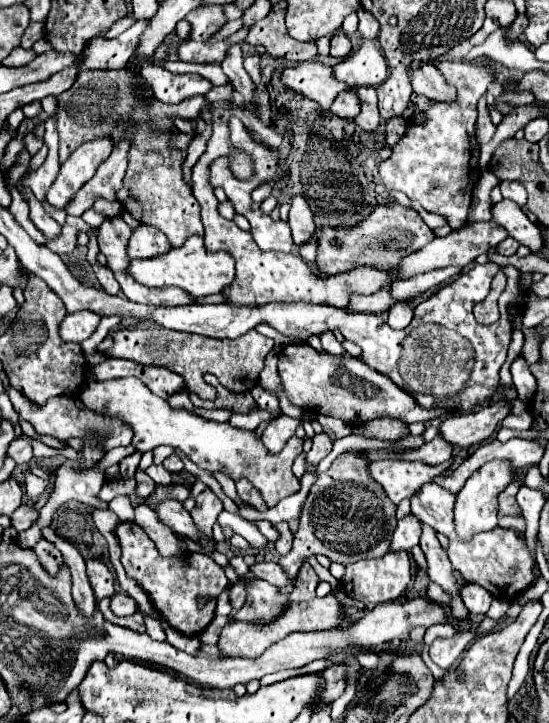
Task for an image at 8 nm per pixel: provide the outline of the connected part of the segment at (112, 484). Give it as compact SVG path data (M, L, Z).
M119 477L112 481L106 481L98 497L102 501L109 502L119 495L131 495L135 492L136 485L133 477Z

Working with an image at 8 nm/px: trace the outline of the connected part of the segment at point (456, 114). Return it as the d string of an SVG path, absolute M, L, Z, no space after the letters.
M433 61L445 81L455 87L457 97L453 101L433 101L433 105L425 111L423 123L409 123L405 135L393 147L393 155L379 163L379 175L387 189L403 191L409 199L421 203L427 213L441 215L447 219L451 229L459 229L467 223L469 205L471 205L471 191L479 179L479 143L475 139L475 123L477 123L477 103L487 93L487 87L495 81L497 71L491 65L479 65L471 61Z

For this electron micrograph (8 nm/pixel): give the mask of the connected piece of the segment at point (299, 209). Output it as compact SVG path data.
M297 195L291 199L291 211L289 211L287 223L293 231L295 245L303 245L303 243L311 241L311 237L315 233L315 223L313 223L313 213L303 197Z

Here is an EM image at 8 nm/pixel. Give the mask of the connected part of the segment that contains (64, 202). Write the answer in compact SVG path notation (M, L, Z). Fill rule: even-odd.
M109 135L93 139L77 147L71 157L61 165L61 171L47 193L47 203L55 209L65 209L81 185L85 185L95 169L111 155L113 141Z

